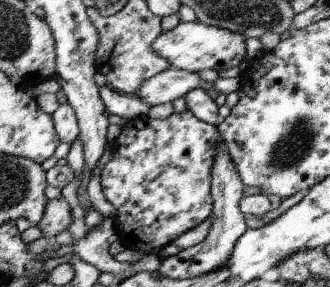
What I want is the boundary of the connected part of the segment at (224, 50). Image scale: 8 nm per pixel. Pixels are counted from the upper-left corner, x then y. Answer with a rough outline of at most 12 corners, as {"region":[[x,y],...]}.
{"region":[[193,21],[150,44],[190,73],[238,67],[242,34]]}

